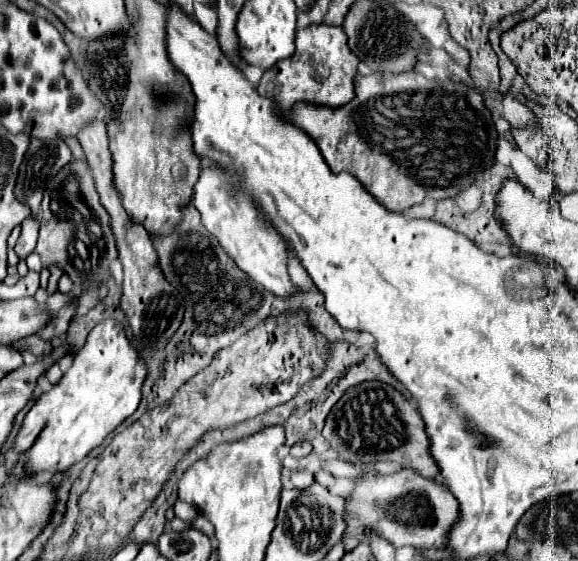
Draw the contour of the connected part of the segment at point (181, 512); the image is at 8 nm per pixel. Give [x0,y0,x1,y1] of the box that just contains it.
[173,501,199,523]

